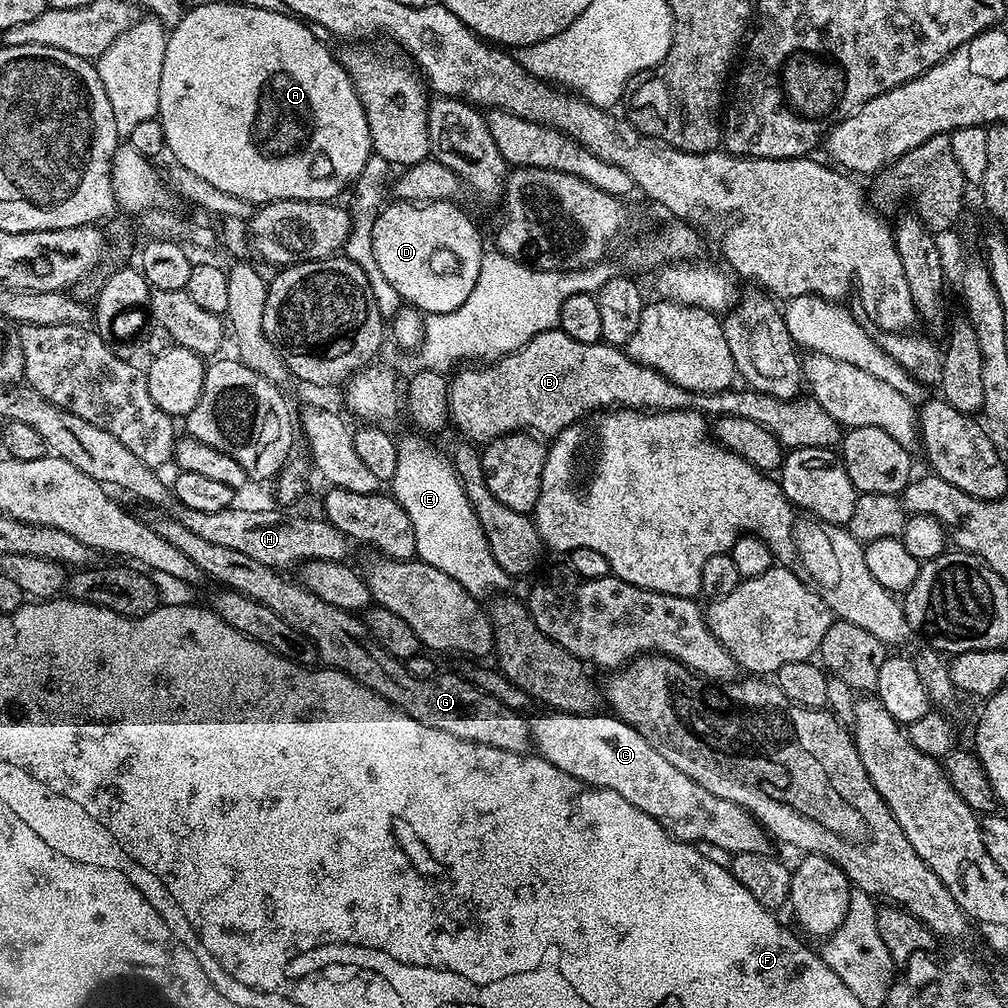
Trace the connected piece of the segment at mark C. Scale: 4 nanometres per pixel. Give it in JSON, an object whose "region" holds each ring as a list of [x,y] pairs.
{"region":[[[541,711],[541,716],[531,717],[530,740],[535,751],[550,761],[558,770],[578,778],[590,788],[614,790],[614,794],[622,794],[630,806],[638,806],[654,822],[658,822],[677,840],[686,840],[689,844],[699,846],[702,842],[710,842],[710,846],[719,846],[733,854],[738,852],[768,852],[770,837],[764,827],[758,823],[745,808],[738,807],[734,802],[726,802],[726,798],[718,798],[718,794],[710,794],[710,790],[698,786],[694,778],[686,778],[678,766],[670,766],[638,730],[634,730],[614,714],[574,714],[573,712]]]}

